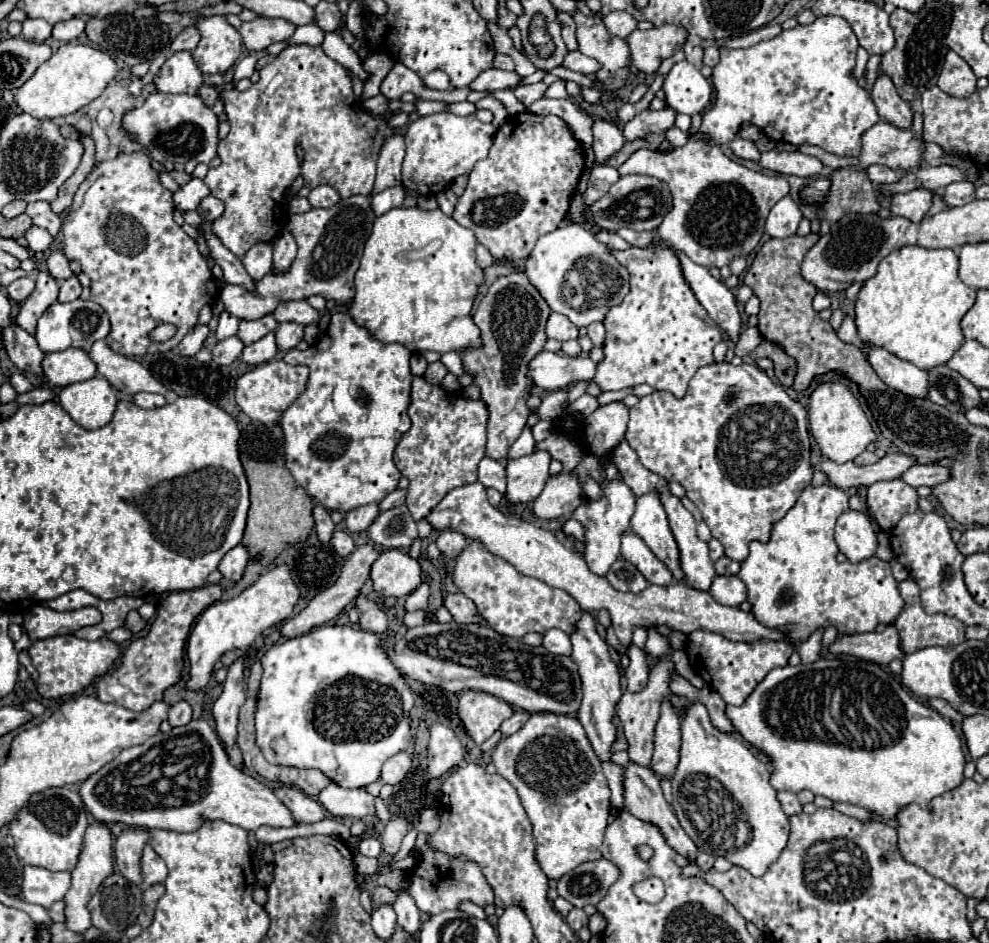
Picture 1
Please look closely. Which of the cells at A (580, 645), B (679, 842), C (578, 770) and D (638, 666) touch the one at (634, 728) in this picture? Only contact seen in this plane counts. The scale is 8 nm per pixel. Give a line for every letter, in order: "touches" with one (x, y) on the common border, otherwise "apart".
A: touches (615, 703)
B: touches (638, 763)
C: apart
D: touches (644, 685)

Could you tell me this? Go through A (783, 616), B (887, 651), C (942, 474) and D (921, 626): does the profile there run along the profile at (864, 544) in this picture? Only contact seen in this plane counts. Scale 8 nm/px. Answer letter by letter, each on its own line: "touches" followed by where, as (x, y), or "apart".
A: touches (833, 530)
B: apart
C: apart
D: apart

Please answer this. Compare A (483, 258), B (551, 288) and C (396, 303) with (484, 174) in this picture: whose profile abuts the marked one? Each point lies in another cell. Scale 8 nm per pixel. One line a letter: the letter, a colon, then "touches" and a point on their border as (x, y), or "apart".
A: touches (488, 250)
B: touches (535, 242)
C: touches (466, 228)

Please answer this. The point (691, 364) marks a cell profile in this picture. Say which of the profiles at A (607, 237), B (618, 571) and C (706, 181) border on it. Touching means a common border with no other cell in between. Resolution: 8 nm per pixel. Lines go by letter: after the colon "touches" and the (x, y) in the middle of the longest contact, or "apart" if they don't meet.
A: touches (620, 249)
B: apart
C: touches (669, 244)

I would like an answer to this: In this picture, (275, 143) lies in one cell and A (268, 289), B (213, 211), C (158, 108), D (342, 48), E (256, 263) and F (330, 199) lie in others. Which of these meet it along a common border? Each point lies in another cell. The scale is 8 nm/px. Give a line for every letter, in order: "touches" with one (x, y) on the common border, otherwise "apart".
A: touches (356, 194)
B: touches (223, 206)
C: touches (216, 147)
D: touches (332, 58)
E: touches (254, 245)
F: touches (330, 186)

